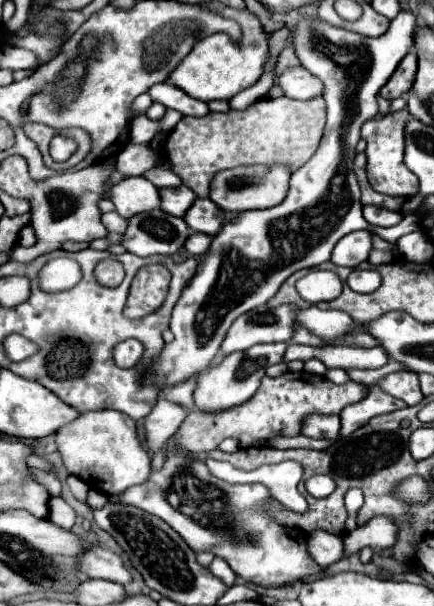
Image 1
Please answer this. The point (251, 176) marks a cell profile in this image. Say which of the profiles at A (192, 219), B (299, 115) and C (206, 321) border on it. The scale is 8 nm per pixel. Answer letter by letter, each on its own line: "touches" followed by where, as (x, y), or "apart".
A: touches (215, 204)
B: touches (246, 164)
C: touches (271, 206)

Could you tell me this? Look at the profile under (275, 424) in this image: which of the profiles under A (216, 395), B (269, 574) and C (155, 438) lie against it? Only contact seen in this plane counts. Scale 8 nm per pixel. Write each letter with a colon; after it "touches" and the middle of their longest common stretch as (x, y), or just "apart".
A: touches (235, 406)
B: touches (184, 449)
C: touches (179, 426)

